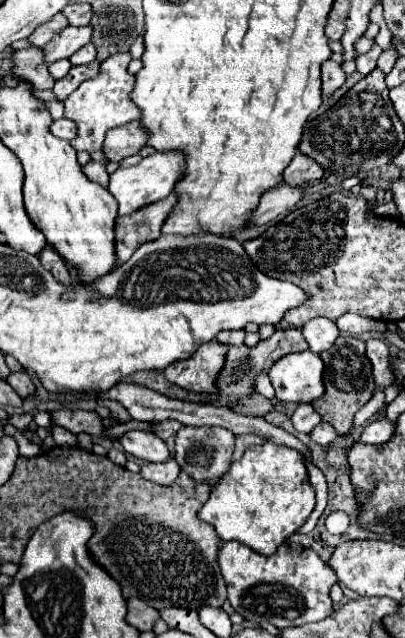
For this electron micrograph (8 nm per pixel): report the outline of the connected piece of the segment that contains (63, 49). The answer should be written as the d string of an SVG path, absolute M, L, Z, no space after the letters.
M89 25L87 27L65 27L65 31L61 31L61 35L57 35L57 39L53 39L53 43L47 43L47 47L43 49L43 59L47 65L51 65L59 59L67 59L89 41L91 41Z

